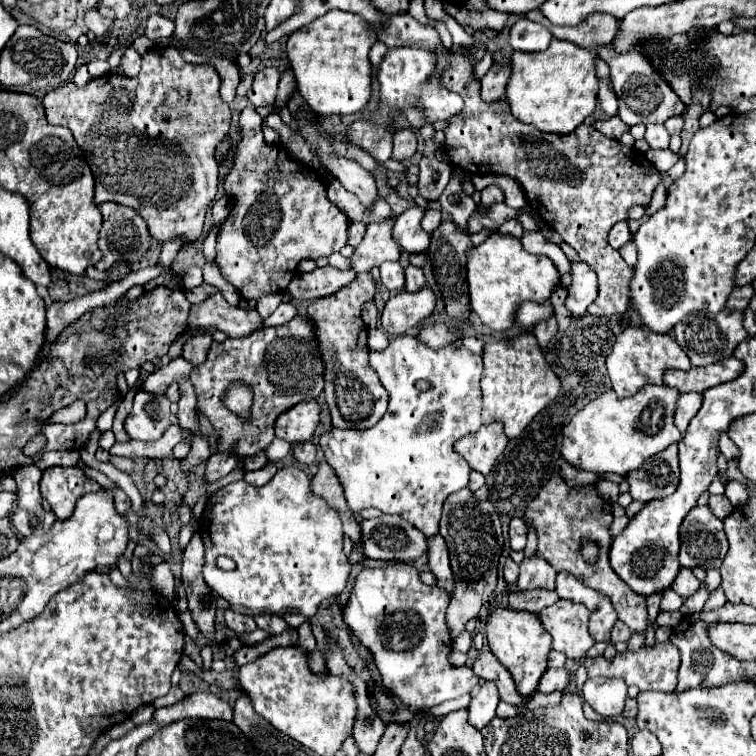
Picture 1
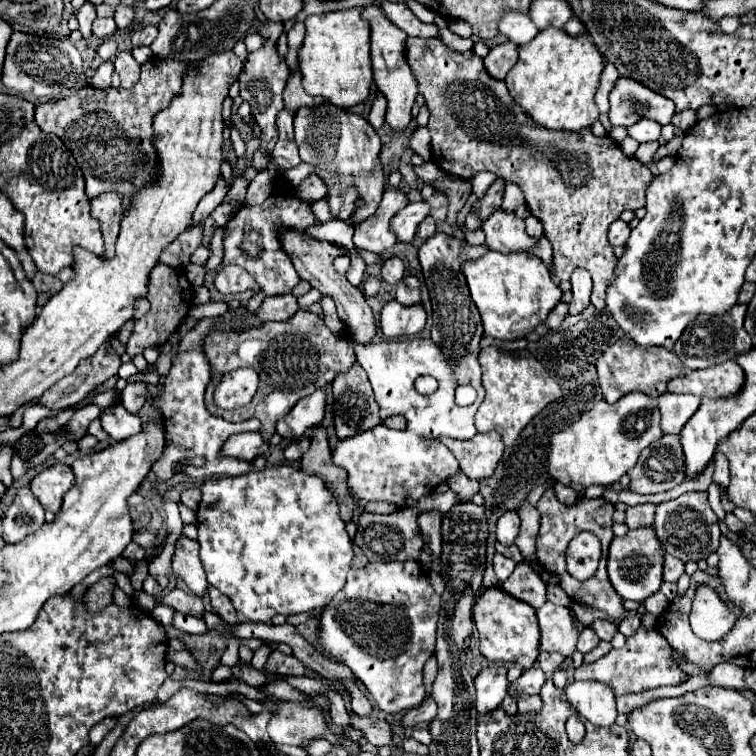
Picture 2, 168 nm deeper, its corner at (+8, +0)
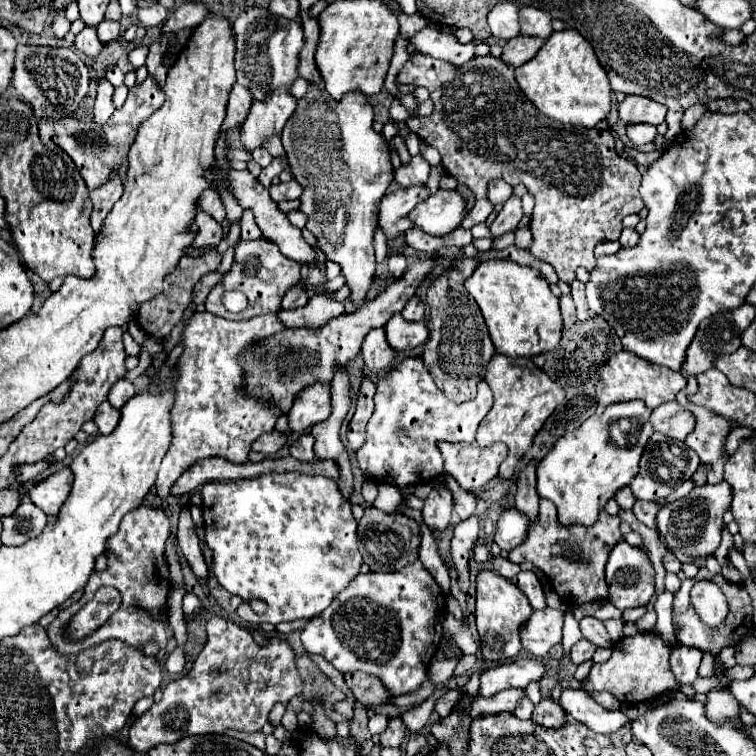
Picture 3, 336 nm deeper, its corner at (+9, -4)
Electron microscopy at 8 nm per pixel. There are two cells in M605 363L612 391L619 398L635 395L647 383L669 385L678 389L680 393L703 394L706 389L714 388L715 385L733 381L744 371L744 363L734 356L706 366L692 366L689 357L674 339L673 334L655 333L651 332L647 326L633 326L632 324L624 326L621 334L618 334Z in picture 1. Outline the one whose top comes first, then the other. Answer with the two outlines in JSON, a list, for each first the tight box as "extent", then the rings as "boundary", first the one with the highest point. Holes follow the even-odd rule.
[{"extent":[606,326,692,398],"boundary":[[[624,326],[618,334],[611,353],[606,357],[606,368],[612,384],[612,391],[619,398],[635,395],[647,383],[664,384],[664,371],[669,369],[689,370],[692,368],[687,354],[681,349],[673,334],[651,332],[647,326]]]},{"extent":[664,356,744,394],"boundary":[[[734,356],[721,359],[706,366],[689,368],[689,370],[669,369],[664,371],[664,385],[678,389],[680,393],[696,392],[703,394],[715,385],[733,381],[744,371],[744,363]]]}]

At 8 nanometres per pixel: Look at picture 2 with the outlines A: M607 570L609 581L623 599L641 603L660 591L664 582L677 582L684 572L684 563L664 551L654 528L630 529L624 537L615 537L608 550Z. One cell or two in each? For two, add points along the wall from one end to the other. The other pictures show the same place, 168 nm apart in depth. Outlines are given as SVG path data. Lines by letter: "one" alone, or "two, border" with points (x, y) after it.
A: two, border (666, 553), (663, 556), (662, 569), (662, 579), (664, 581)

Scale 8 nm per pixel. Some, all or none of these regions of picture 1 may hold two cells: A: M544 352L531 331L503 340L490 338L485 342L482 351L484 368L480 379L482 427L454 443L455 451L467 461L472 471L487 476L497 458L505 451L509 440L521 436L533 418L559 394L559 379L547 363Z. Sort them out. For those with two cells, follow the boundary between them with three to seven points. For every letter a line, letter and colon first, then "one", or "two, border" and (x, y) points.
A: two, border (482, 426), (498, 420), (503, 425), (503, 432), (509, 439)

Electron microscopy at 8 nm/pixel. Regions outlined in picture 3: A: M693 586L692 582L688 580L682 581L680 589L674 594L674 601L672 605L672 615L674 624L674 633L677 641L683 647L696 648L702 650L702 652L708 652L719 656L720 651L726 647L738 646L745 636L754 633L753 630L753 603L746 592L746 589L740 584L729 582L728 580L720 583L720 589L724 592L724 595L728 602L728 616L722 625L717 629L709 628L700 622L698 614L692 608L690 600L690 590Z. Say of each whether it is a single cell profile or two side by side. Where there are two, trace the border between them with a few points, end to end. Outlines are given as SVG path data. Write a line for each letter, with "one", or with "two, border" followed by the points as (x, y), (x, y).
A: one

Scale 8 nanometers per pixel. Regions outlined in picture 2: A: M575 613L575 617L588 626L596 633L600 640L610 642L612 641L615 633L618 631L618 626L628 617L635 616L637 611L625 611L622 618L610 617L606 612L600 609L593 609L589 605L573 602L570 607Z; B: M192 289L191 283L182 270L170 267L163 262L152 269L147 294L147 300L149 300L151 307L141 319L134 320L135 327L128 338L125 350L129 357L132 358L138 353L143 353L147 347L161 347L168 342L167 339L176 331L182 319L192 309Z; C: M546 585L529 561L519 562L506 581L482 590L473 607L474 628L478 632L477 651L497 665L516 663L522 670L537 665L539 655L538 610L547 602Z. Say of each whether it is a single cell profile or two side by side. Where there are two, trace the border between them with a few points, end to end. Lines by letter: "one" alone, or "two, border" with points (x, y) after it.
A: two, border (588, 626), (599, 617), (608, 620), (617, 628)
B: one
C: two, border (499, 586), (518, 598), (536, 609)

